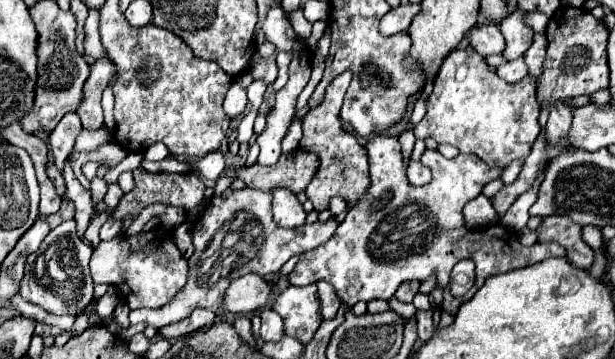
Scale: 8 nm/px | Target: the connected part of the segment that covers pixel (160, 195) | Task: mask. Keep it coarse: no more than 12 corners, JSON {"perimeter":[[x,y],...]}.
{"perimeter":[[134,170],[136,188],[122,196],[118,220],[148,204],[192,210],[206,186],[190,174]]}

